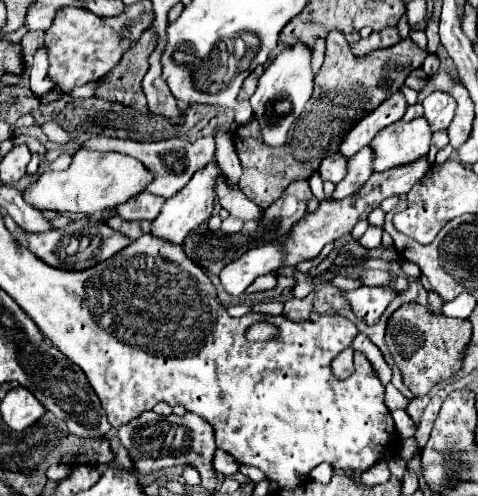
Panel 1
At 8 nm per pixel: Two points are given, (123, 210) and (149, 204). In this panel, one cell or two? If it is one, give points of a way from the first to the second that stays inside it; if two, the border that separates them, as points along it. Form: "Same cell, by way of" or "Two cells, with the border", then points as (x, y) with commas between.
Same cell, by way of (136, 207)

